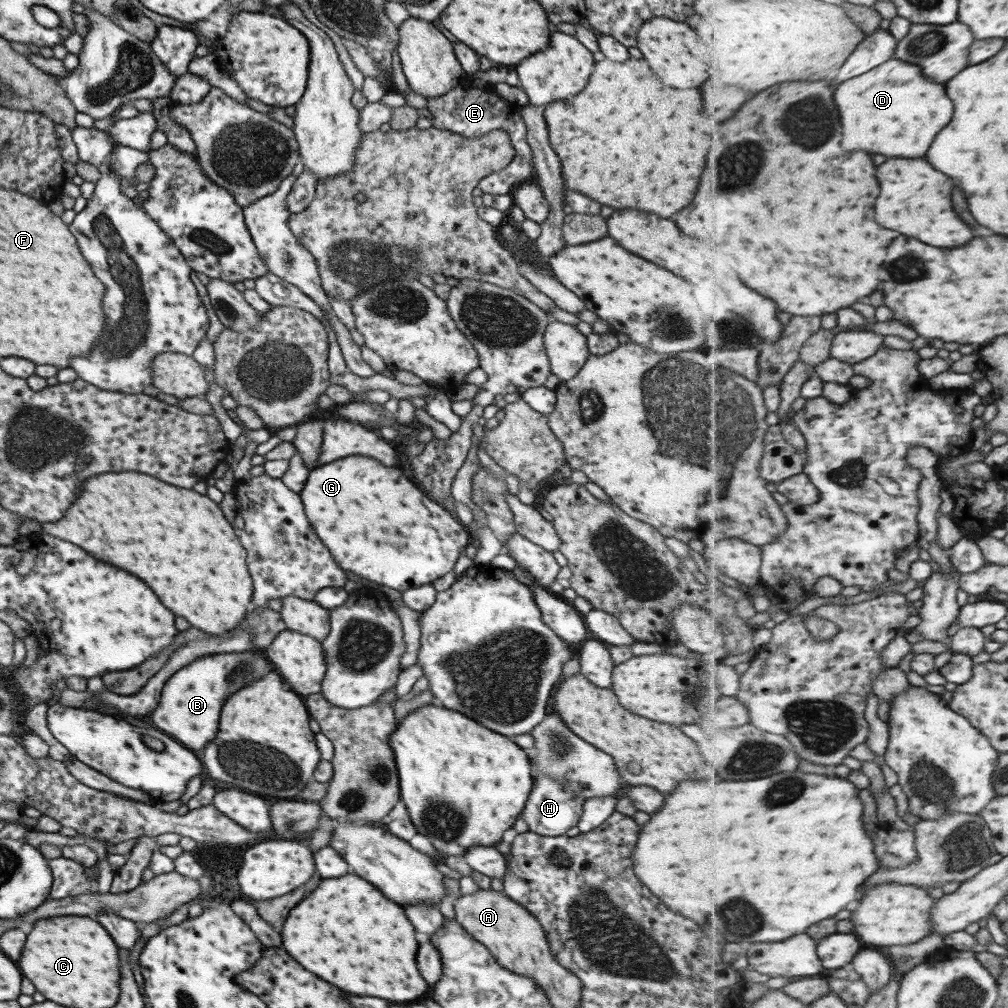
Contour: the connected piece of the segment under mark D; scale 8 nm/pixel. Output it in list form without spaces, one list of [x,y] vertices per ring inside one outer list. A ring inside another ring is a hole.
[[[893,58],[879,68],[843,82],[835,96],[845,124],[845,150],[867,150],[891,158],[923,158],[927,156],[935,136],[953,120],[953,100],[947,96],[945,86],[923,76],[921,66]]]

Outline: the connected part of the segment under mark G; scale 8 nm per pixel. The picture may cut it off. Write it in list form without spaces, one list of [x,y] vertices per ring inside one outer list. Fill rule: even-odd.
[[[347,456],[347,458],[333,460],[333,462],[329,462],[329,464],[323,464],[323,466],[317,466],[311,469],[298,495],[313,533],[315,533],[317,539],[333,556],[335,563],[343,570],[349,570],[349,572],[356,574],[360,578],[365,578],[365,580],[369,582],[375,582],[376,585],[381,584],[381,586],[385,586],[386,588],[393,588],[393,590],[399,592],[412,587],[427,584],[432,585],[436,578],[452,572],[453,564],[455,564],[459,558],[461,548],[469,542],[470,530],[466,529],[462,524],[457,524],[456,517],[453,513],[445,510],[440,504],[437,504],[436,501],[433,501],[418,486],[411,484],[399,470],[395,470],[395,468],[385,468],[385,466],[381,466],[377,460],[371,460],[371,458],[365,458],[365,456]]]

